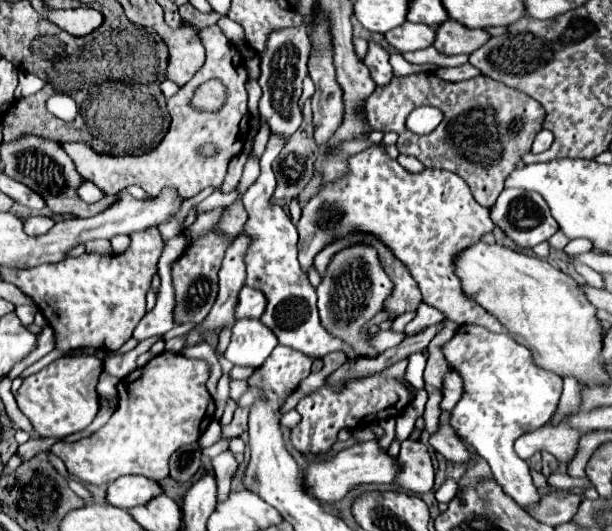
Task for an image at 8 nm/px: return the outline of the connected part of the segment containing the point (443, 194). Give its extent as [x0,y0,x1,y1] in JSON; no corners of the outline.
[296,148,508,334]

